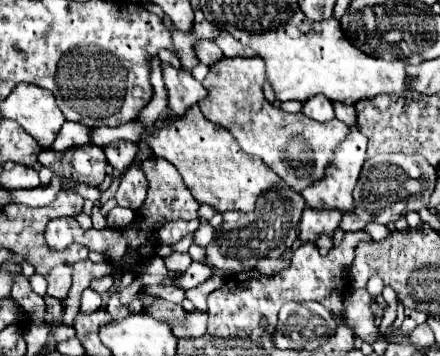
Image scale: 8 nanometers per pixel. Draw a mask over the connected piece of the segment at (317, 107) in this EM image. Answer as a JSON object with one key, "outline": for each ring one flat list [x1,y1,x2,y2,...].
{"outline":[[312,97,312,101,304,103,302,111,308,117,312,117,314,121,330,121,330,119,334,119,332,101,328,101,326,97]]}

